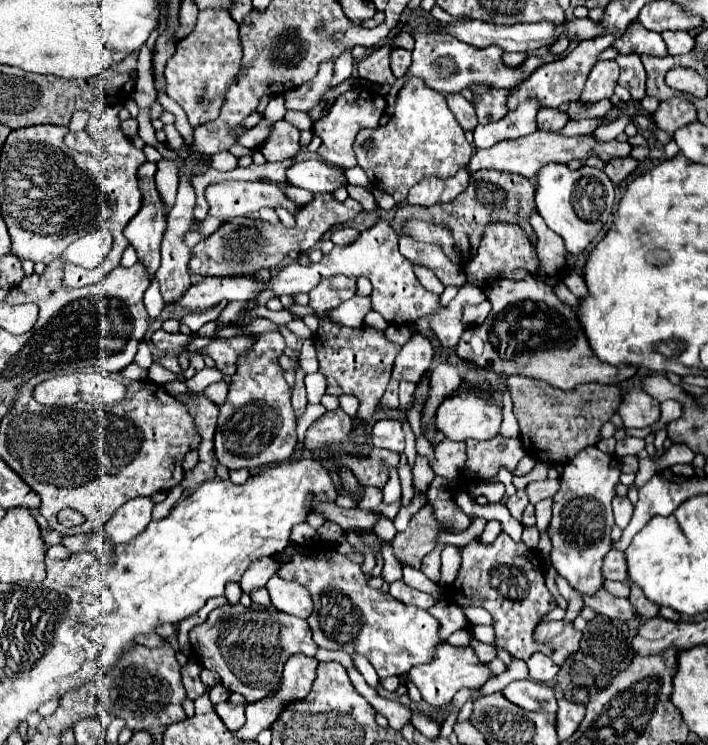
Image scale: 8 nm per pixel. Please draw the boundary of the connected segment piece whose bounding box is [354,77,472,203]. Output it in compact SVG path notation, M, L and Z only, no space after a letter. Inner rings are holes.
M406 77L404 89L400 89L396 107L386 125L376 129L362 129L354 141L354 153L358 165L366 171L370 183L390 193L396 203L406 201L408 191L426 177L448 179L466 167L472 157L472 147L464 137L464 129L458 125L454 115L448 111L442 93L434 93L430 87L422 85L416 77ZM364 139L374 139L374 149L364 151Z

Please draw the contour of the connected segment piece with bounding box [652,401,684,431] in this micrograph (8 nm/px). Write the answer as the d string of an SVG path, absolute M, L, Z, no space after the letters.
M664 401L662 403L662 417L660 417L660 421L652 427L652 431L658 431L658 429L662 429L664 425L668 425L670 421L674 421L674 419L678 419L680 415L682 415L682 403L678 403L678 401Z

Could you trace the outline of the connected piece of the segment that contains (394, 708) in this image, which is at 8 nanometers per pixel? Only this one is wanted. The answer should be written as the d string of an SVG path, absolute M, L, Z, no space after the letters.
M318 649L316 659L318 661L342 663L342 667L346 667L346 671L348 671L348 675L352 679L352 685L358 689L358 693L370 701L370 705L376 709L376 713L380 713L380 715L384 715L388 719L392 729L402 729L402 725L410 721L410 709L400 705L398 701L390 701L390 699L380 697L372 687L368 687L368 683L364 681L362 673L356 669L354 661L350 657L346 657L346 653L330 653L330 651Z

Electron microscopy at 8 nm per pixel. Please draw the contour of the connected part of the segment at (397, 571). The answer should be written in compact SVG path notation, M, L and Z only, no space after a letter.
M385 541L382 546L381 554L383 556L384 565L381 576L387 583L393 583L403 577L402 565L393 554L391 542Z

